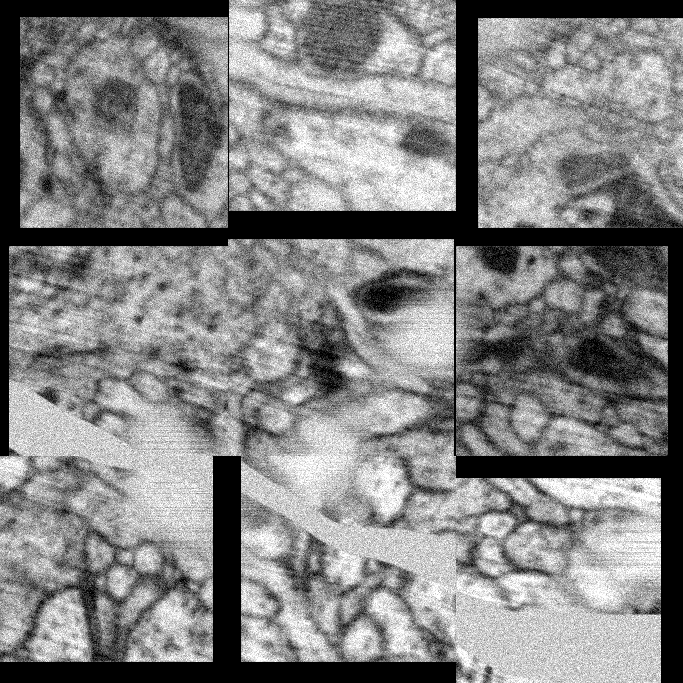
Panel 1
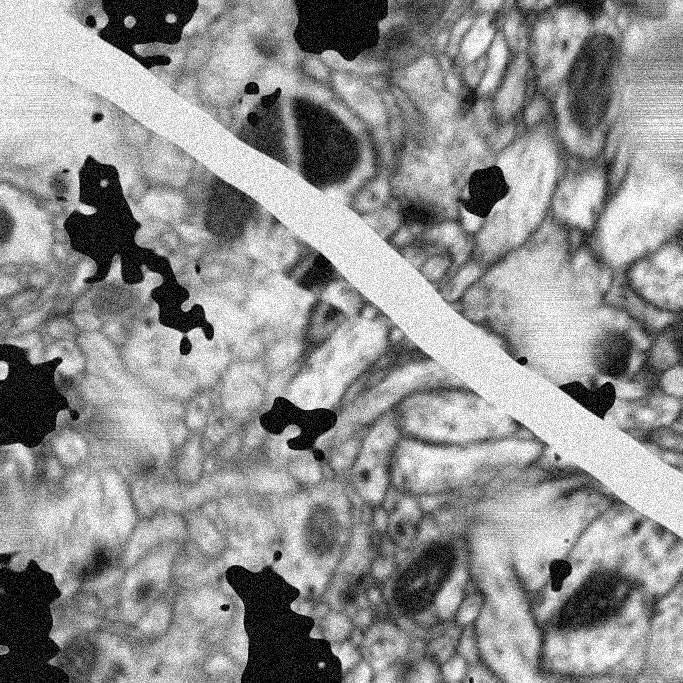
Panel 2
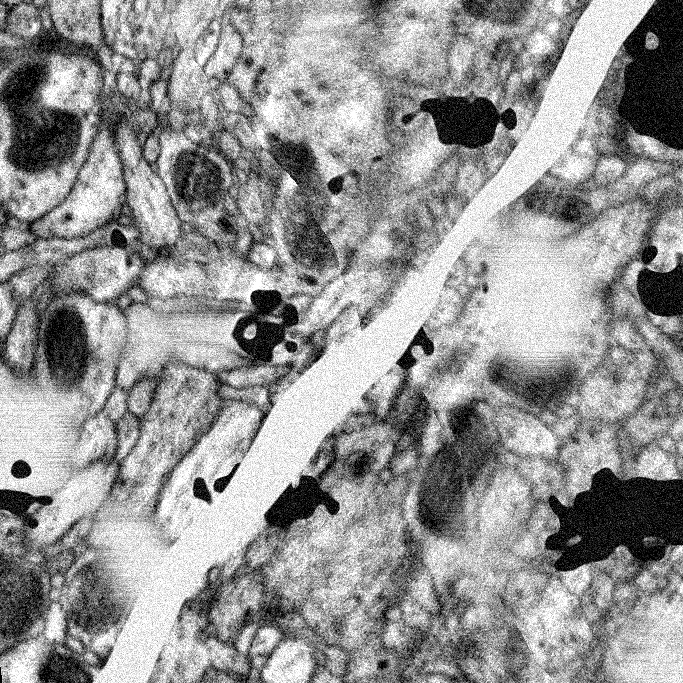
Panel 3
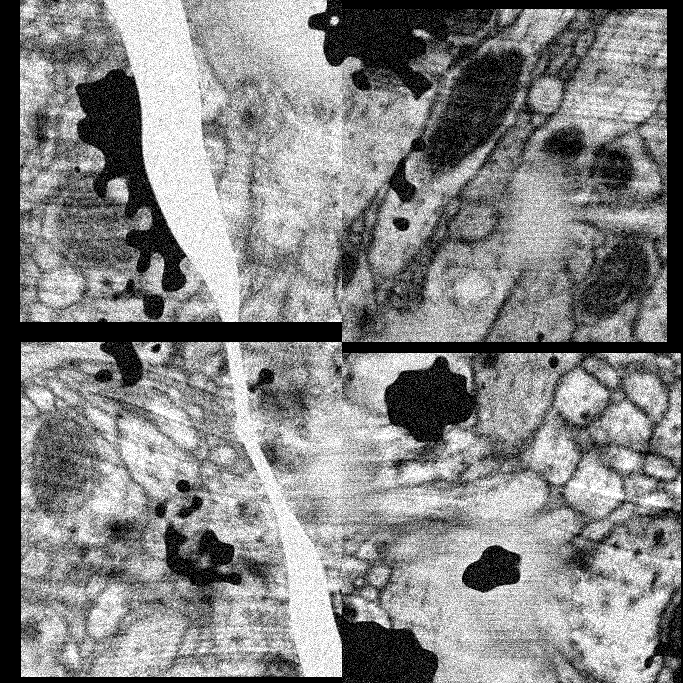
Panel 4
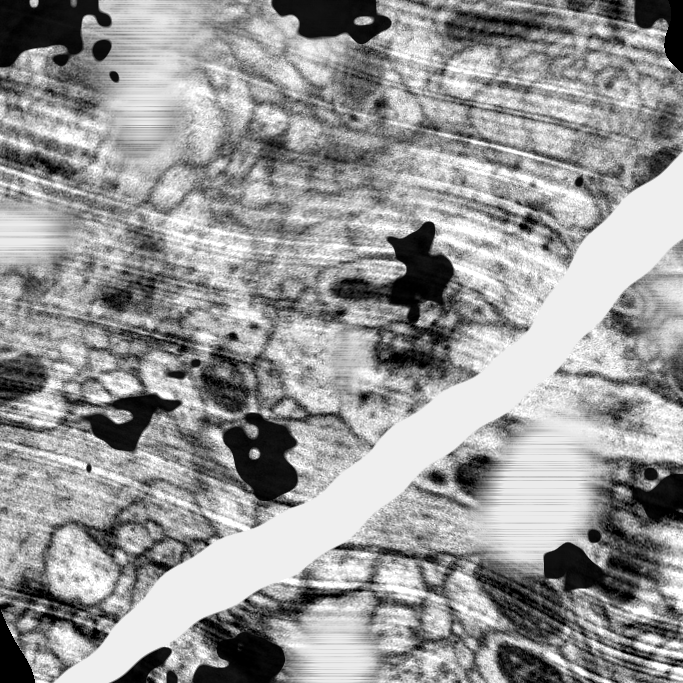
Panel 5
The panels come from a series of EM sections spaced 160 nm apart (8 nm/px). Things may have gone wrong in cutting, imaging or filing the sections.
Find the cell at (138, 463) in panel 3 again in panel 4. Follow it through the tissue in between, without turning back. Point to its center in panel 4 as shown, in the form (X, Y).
(517, 385)

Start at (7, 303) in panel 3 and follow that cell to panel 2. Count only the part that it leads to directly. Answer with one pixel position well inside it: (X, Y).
(681, 382)

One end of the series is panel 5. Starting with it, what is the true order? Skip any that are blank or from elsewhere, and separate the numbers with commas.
5, 4, 1, 2, 3

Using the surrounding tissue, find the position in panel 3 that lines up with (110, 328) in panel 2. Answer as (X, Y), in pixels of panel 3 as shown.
(613, 336)

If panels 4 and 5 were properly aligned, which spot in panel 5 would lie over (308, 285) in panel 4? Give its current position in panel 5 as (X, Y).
(333, 235)

